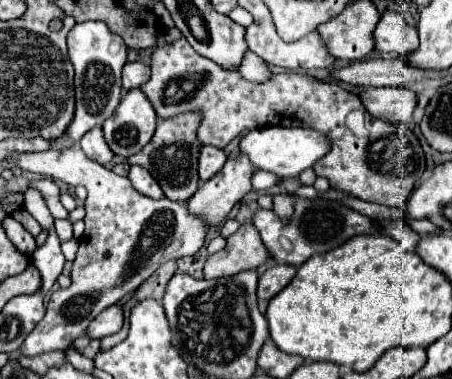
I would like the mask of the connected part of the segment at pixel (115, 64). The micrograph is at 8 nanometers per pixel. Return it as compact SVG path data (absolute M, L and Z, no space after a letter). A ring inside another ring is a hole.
M80 22L76 24L68 34L68 52L70 60L74 64L76 76L74 76L74 90L76 90L76 112L72 122L68 124L66 132L54 140L50 140L52 150L64 150L72 148L88 130L94 126L102 126L120 104L120 74L122 66L126 62L126 44L124 40L110 32L110 28L102 22ZM112 90L112 98L108 98L108 92Z

